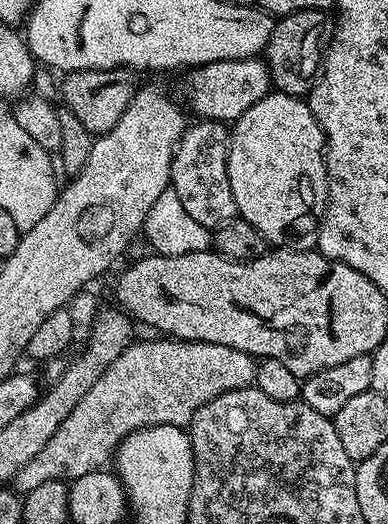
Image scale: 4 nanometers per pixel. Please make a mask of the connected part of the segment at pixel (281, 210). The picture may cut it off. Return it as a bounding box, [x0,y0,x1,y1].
[227,92,327,244]

